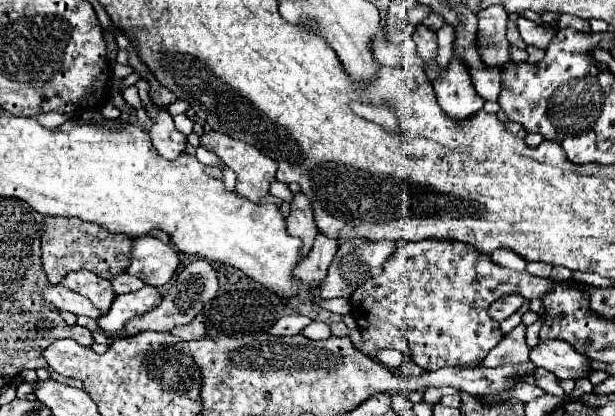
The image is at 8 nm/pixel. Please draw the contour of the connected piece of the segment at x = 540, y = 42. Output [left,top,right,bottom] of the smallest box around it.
[516,17,558,49]

